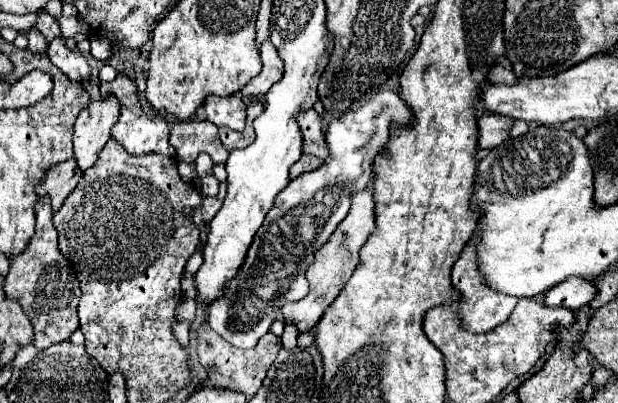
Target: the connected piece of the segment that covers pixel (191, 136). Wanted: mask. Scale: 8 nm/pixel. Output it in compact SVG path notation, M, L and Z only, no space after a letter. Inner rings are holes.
M177 122L171 126L169 144L175 148L177 162L195 162L199 152L207 152L213 162L225 162L229 152L219 142L217 126L211 122Z

